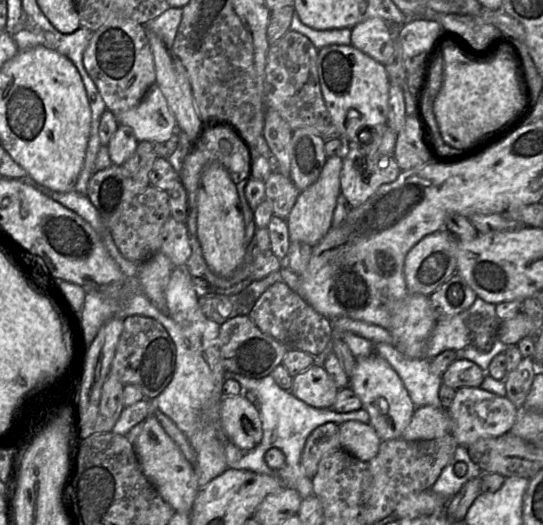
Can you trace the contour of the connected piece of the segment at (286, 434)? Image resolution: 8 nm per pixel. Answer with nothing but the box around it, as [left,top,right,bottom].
[226,372,370,499]

